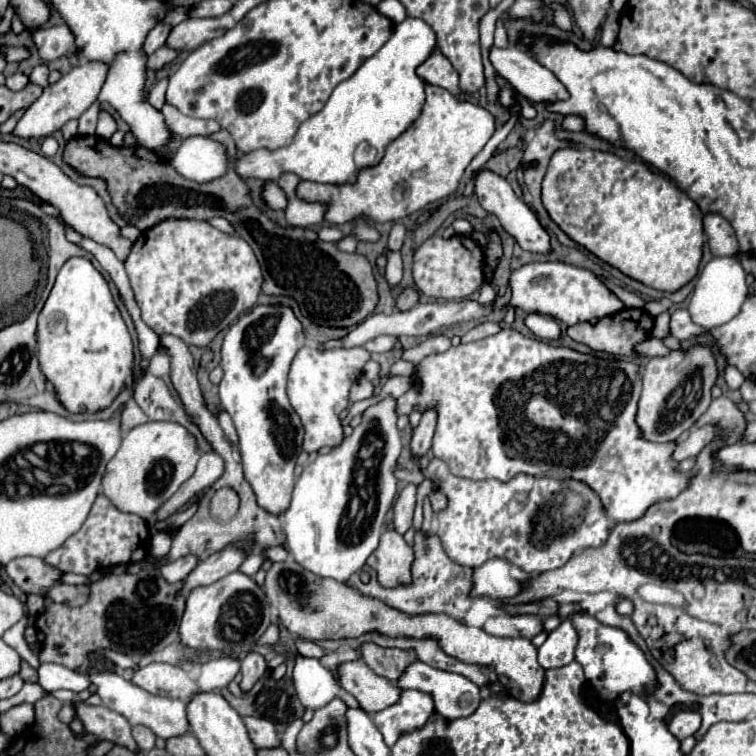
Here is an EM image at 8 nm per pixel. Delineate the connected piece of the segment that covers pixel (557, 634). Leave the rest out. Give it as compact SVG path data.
M565 619L557 629L553 629L547 641L537 649L537 659L543 669L557 669L575 659L577 633L569 619Z

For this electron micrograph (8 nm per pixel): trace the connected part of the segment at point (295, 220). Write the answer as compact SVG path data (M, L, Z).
M291 201L289 207L285 209L285 219L291 227L311 227L323 221L325 207L321 203L301 203L301 201Z

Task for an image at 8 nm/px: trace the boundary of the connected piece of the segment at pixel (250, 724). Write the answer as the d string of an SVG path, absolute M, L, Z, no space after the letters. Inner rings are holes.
M245 717L243 721L245 721L249 737L257 749L275 749L281 745L275 725L271 721L257 719L257 717Z

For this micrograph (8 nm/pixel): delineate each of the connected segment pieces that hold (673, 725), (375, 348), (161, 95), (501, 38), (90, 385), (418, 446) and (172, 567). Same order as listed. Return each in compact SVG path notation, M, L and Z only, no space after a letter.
M681 711L671 719L671 723L667 727L681 741L681 739L693 735L699 729L699 725L701 725L701 715L697 711Z
M385 335L385 337L375 337L373 341L367 341L363 347L369 351L369 353L385 353L385 351L389 351L393 345L395 345L395 337L389 337L389 335Z
M167 79L157 81L155 87L151 89L151 93L149 93L149 103L151 103L155 109L161 109L161 107L165 105L165 89L167 89Z
M498 19L494 33L494 45L496 47L503 48L507 47L508 44L509 40L503 22L501 21L501 19Z
M71 257L61 267L57 281L45 301L45 307L39 313L37 345L41 371L53 383L57 399L69 413L97 413L107 409L125 387L125 379L133 375L133 343L127 325L111 297L107 281L91 265L91 261L83 257Z
M425 411L421 417L419 427L413 431L413 439L411 439L411 455L413 459L421 459L423 455L427 455L427 451L433 445L433 435L435 435L435 411Z
M187 555L187 557L181 557L181 559L175 559L175 561L167 561L167 563L161 563L157 569L161 573L161 577L167 581L167 583L179 583L183 581L191 569L197 565L197 557L193 555Z

